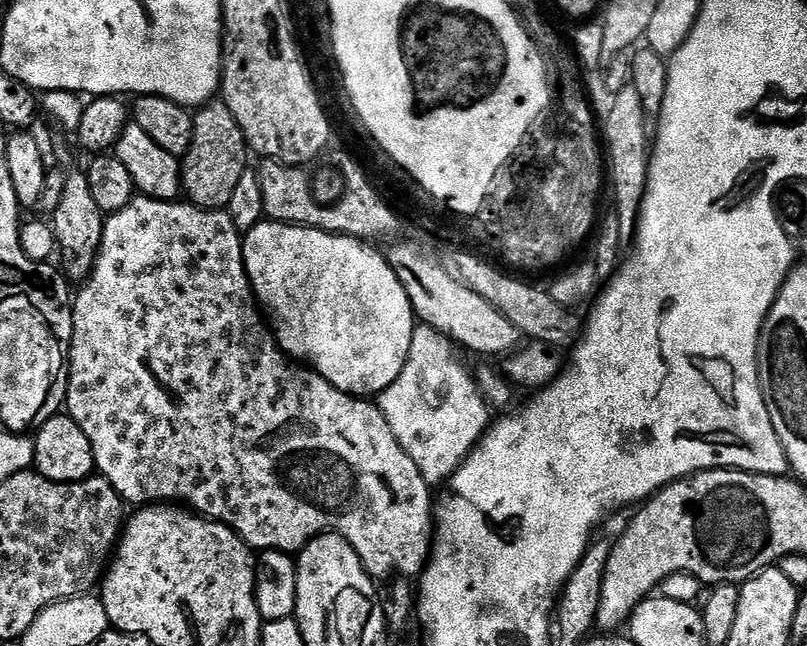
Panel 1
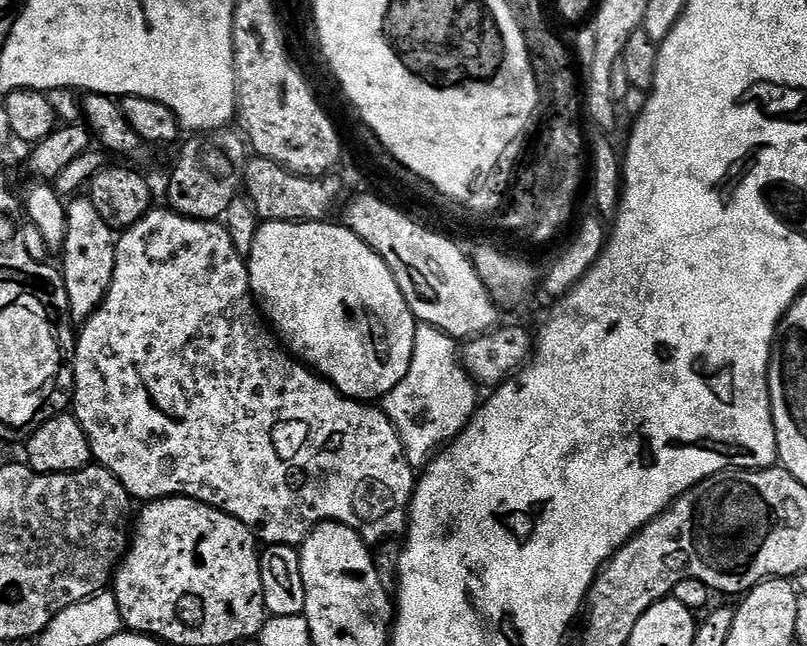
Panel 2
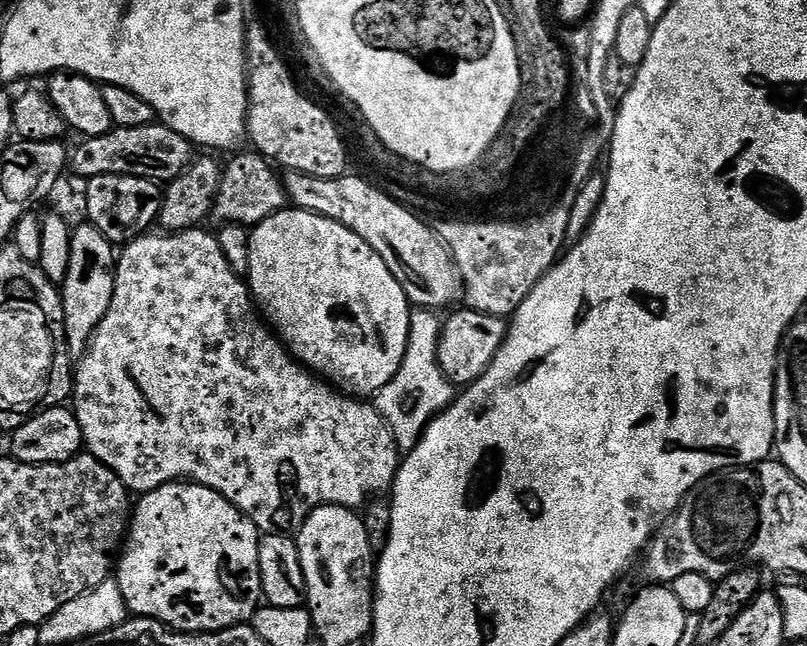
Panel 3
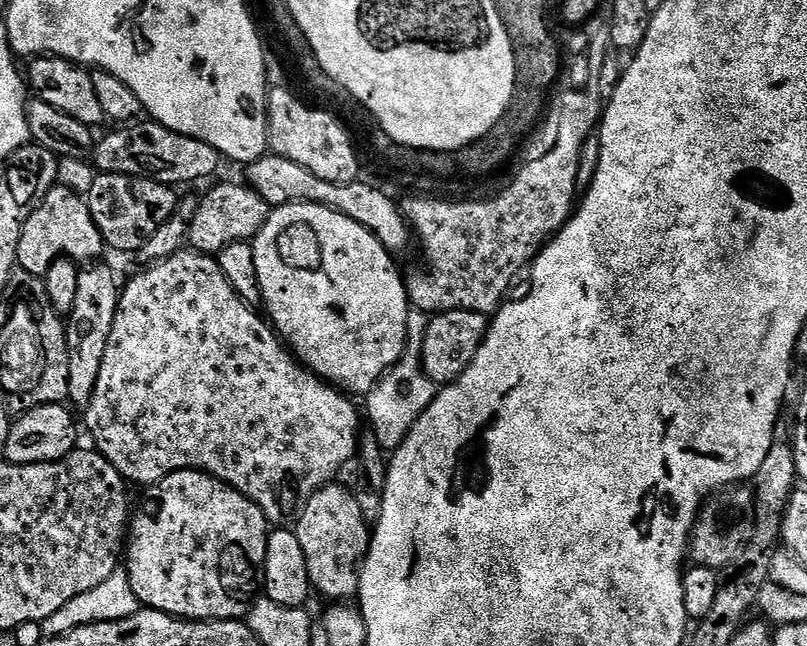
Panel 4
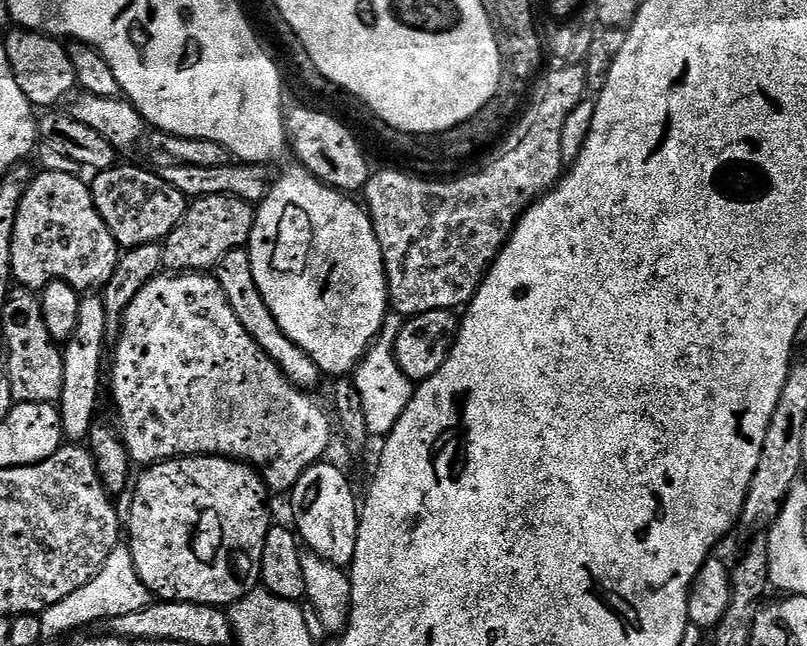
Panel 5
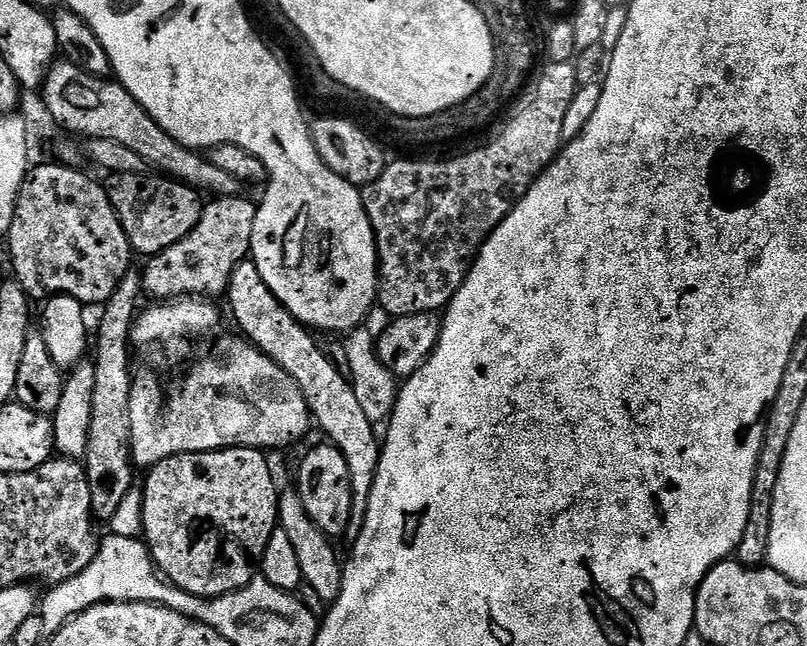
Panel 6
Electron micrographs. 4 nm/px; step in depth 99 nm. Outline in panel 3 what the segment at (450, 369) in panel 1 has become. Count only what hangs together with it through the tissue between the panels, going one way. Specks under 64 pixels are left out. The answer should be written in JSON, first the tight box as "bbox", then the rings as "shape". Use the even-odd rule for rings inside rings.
{"bbox":[374,308,454,454],"shape":[[[416,308],[412,312],[408,349],[404,355],[402,366],[392,381],[377,392],[374,406],[380,416],[390,426],[396,439],[396,446],[406,454],[420,440],[426,426],[436,417],[438,412],[445,412],[454,399],[454,385],[446,378],[440,365],[440,330],[442,320],[435,311]]]}

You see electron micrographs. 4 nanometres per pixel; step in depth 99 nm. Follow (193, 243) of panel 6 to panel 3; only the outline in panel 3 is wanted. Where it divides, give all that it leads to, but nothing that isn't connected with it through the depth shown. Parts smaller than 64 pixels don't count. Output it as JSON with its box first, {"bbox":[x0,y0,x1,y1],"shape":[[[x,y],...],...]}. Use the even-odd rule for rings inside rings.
{"bbox":[212,151,286,226],"shape":[[[247,151],[226,164],[220,177],[220,189],[216,205],[212,207],[212,216],[224,220],[220,222],[225,225],[255,226],[286,208],[286,189],[281,173],[259,152]]]}

